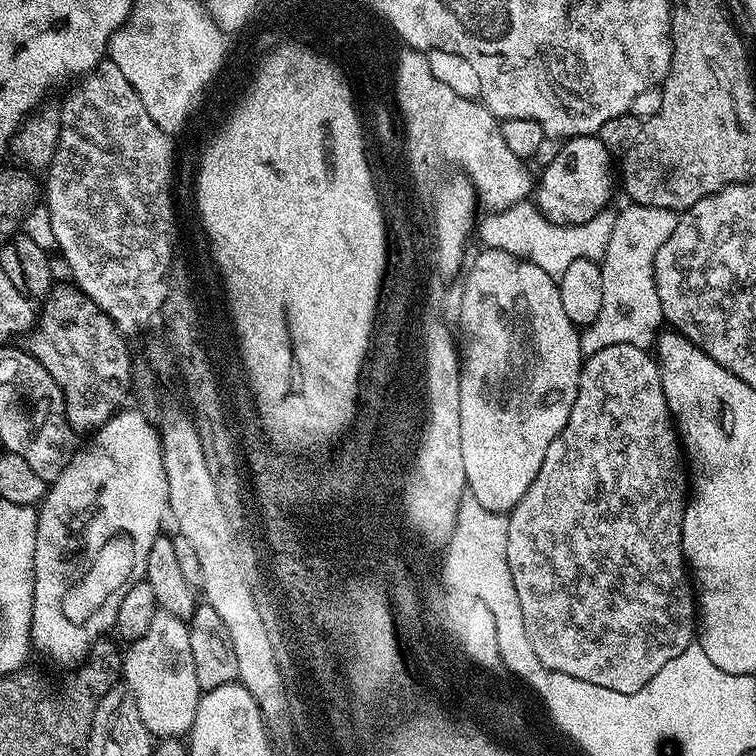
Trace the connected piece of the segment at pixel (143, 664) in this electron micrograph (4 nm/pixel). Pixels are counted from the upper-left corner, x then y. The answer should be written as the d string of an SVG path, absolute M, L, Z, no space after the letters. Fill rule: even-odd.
M157 611L146 634L131 641L127 648L128 653L125 651L122 656L122 680L131 692L138 706L138 714L149 733L156 738L180 738L191 733L202 689L194 674L194 654L190 654L188 624L172 613Z

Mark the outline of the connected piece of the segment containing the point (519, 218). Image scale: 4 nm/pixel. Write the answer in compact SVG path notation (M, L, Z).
M525 198L501 212L489 211L488 217L478 224L478 236L489 248L501 248L523 260L534 262L534 266L546 270L546 274L559 278L570 262L578 259L601 261L610 246L610 234L614 231L616 212L599 212L590 222L581 224L555 224L542 215L531 199Z

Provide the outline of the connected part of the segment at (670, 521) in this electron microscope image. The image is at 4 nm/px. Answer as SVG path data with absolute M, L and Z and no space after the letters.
M623 344L606 346L606 350L598 350L587 357L580 370L578 398L574 398L570 418L558 438L550 442L546 458L542 458L542 470L538 470L534 482L530 482L530 490L522 494L508 516L506 562L510 566L514 590L518 594L518 603L522 606L522 618L526 622L526 634L530 634L530 646L534 646L534 654L538 654L538 658L542 658L542 662L550 670L561 672L570 678L578 678L582 682L594 682L594 686L602 686L618 694L634 694L642 690L642 686L646 686L646 682L650 682L650 678L654 678L654 674L658 674L658 670L662 670L666 662L678 658L682 650L691 646L698 632L698 600L694 595L694 584L682 550L682 518L686 497L690 492L686 460L679 443L652 440L656 436L655 430L648 428L652 416L667 417L668 403L662 390L660 366L651 351L633 344Z

